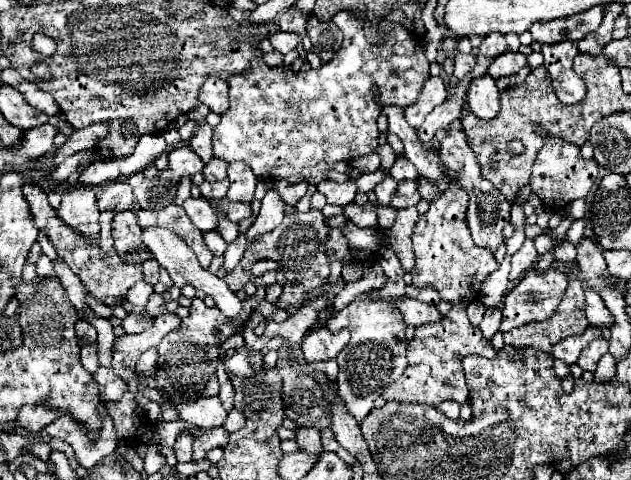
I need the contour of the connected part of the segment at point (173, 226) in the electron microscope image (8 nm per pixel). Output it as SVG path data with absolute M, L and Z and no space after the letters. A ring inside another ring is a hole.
M167 205L161 211L137 211L137 223L141 229L145 227L167 227L177 237L181 237L196 254L200 265L208 269L213 253L207 249L203 241L203 233L191 223L185 209L179 205Z

